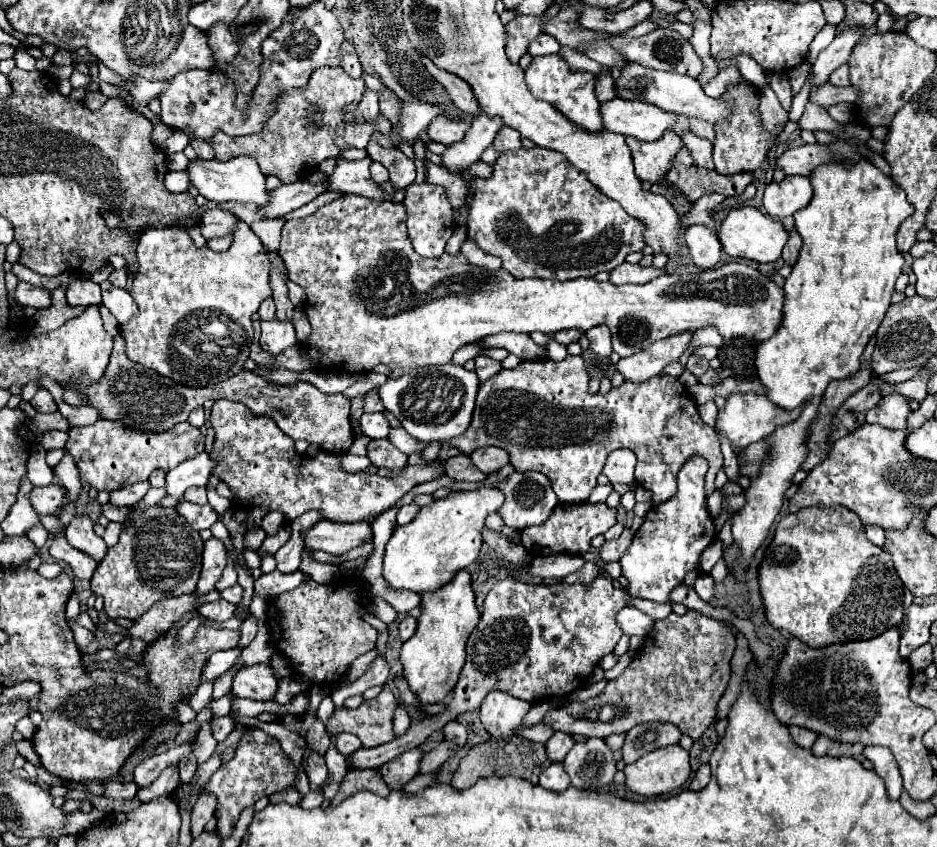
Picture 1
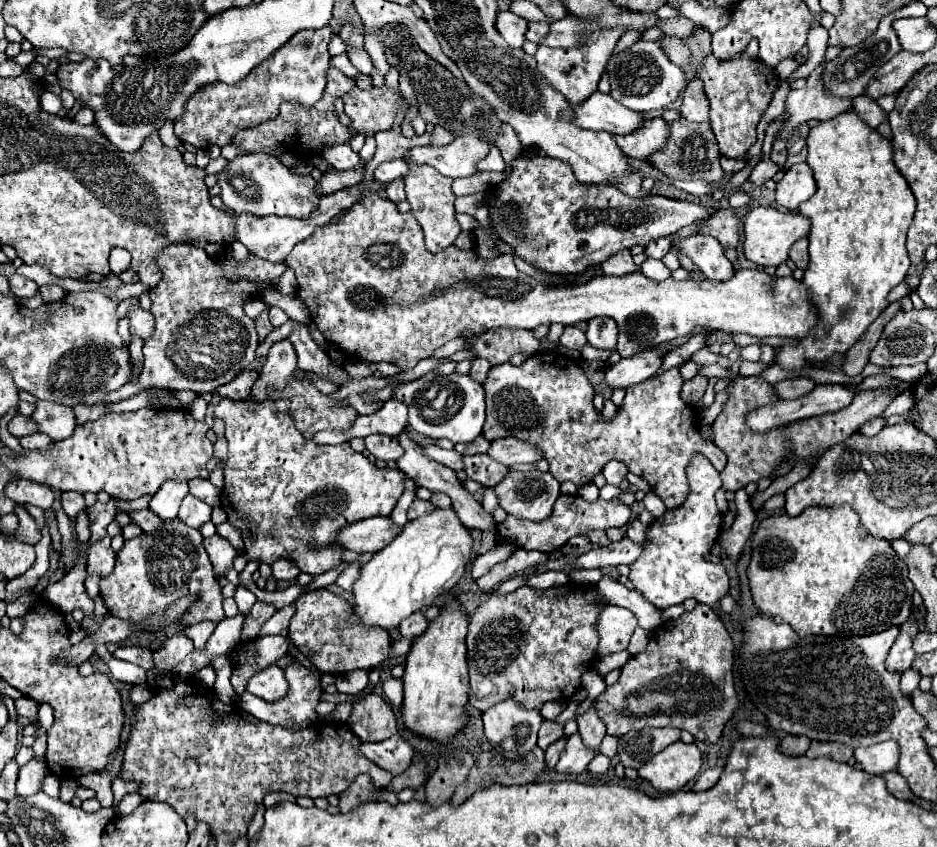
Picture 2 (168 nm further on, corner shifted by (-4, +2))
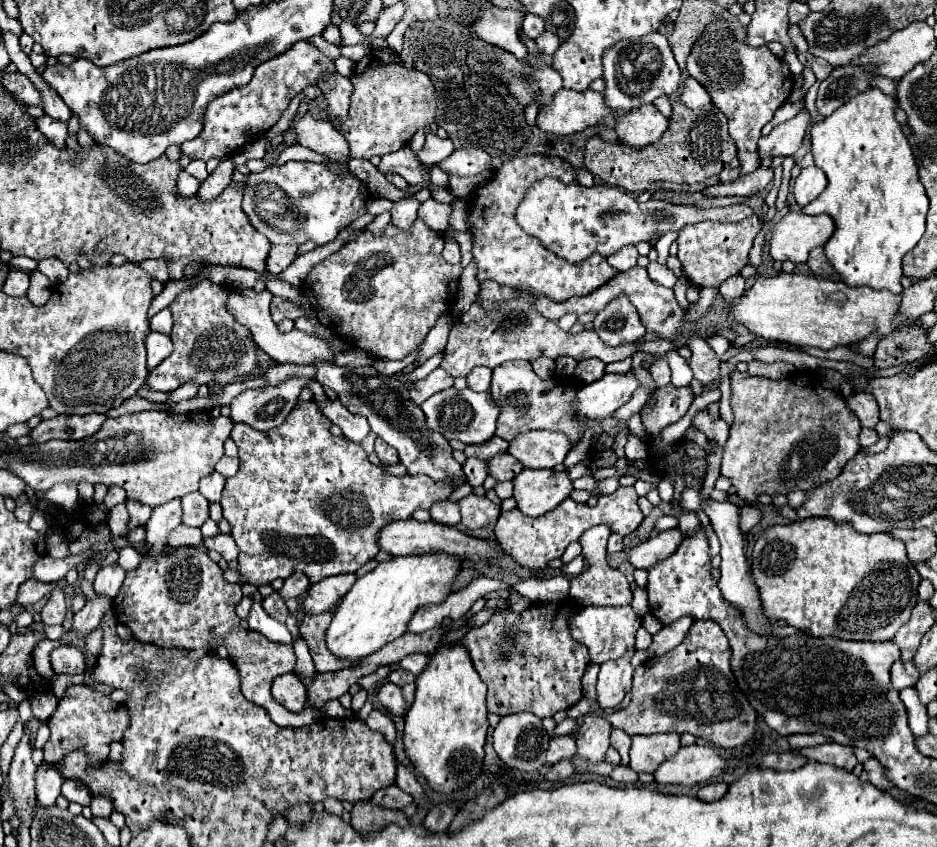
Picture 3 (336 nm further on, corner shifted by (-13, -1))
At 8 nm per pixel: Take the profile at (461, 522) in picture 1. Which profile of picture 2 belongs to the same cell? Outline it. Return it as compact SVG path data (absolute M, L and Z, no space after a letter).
M437 508L435 512L431 512L431 516L421 516L407 522L405 530L389 546L373 554L373 558L361 566L361 574L353 584L353 616L365 626L379 626L383 630L397 628L401 620L405 620L417 610L429 608L437 596L445 594L459 582L465 572L465 564L471 556L471 546L473 540L469 536L469 530L461 524L453 510Z

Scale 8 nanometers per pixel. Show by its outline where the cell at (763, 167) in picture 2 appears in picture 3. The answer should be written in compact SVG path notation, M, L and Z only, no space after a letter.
M758 167L756 171L748 175L740 175L732 183L718 183L708 187L704 193L710 197L728 197L728 195L754 195L764 191L772 183L772 169L770 167Z

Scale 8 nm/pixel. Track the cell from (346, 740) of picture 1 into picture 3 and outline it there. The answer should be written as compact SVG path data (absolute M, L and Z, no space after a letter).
M398 763L398 769L396 769L396 785L400 789L404 789L406 793L410 793L414 799L420 799L422 793L424 793L422 787L420 787L420 783L416 781L414 773L408 767L404 767L402 763Z

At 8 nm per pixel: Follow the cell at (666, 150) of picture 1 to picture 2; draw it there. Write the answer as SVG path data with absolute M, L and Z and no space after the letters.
M649 118L639 130L625 136L615 136L615 142L629 158L647 160L651 152L657 152L659 146L667 142L667 132L669 128L663 118Z

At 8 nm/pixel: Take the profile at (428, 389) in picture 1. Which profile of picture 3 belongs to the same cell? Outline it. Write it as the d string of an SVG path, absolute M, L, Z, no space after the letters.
M450 387L450 389L444 389L444 391L438 391L436 395L428 397L420 409L424 411L426 415L426 423L428 423L428 429L430 431L436 431L440 435L444 435L448 441L452 439L458 439L466 445L478 445L478 443L486 443L494 431L496 431L496 419L498 419L498 405L492 401L492 395L486 391L486 393L476 393L472 389L456 389L456 387Z

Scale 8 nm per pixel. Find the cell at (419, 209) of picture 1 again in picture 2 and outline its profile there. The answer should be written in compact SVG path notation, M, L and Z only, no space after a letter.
M411 166L409 174L405 176L405 192L407 192L407 200L411 204L411 210L415 212L423 232L425 232L425 244L429 252L443 252L445 248L449 248L455 238L459 236L461 228L455 220L455 210L453 210L453 202L455 202L455 194L451 190L451 178L435 172L435 168L431 166Z

